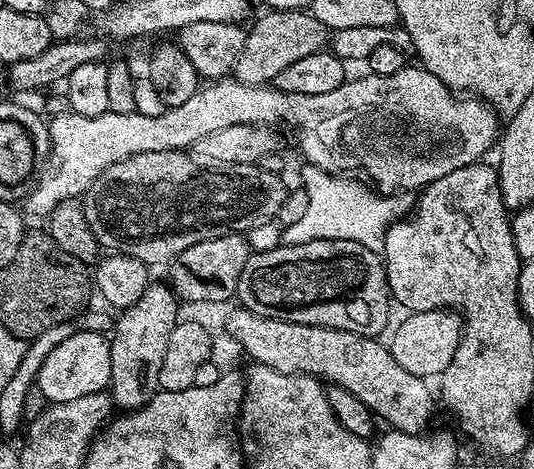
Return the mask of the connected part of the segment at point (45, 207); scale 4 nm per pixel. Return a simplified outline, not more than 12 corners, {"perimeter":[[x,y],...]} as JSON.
{"perimeter":[[421,65],[332,93],[210,81],[160,117],[63,109],[24,203],[48,217],[108,165],[287,123],[383,196],[479,162],[500,115]]}

